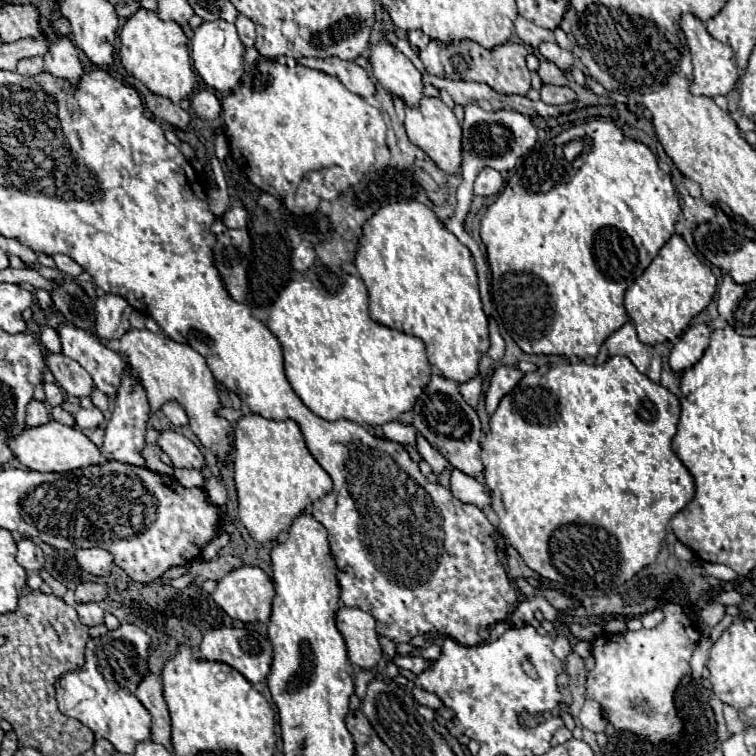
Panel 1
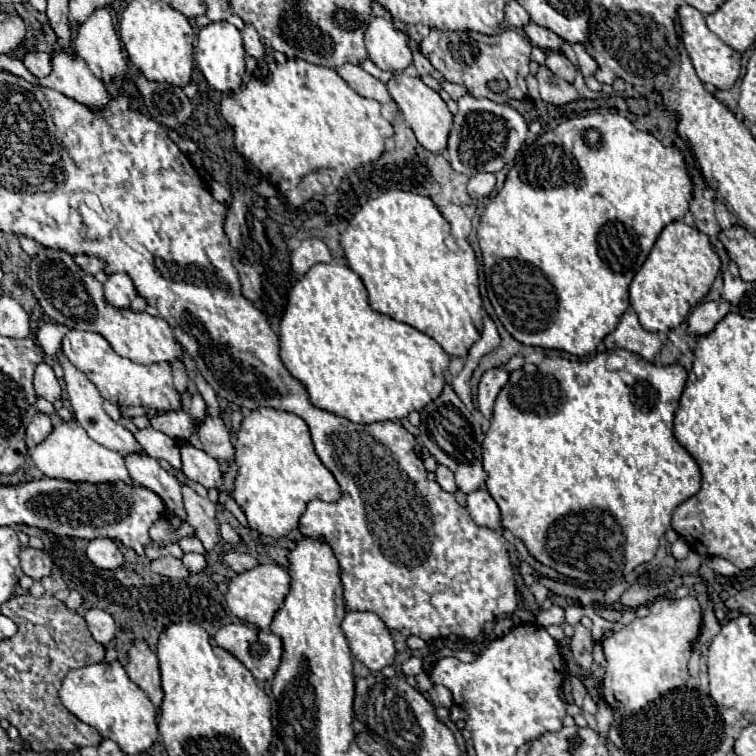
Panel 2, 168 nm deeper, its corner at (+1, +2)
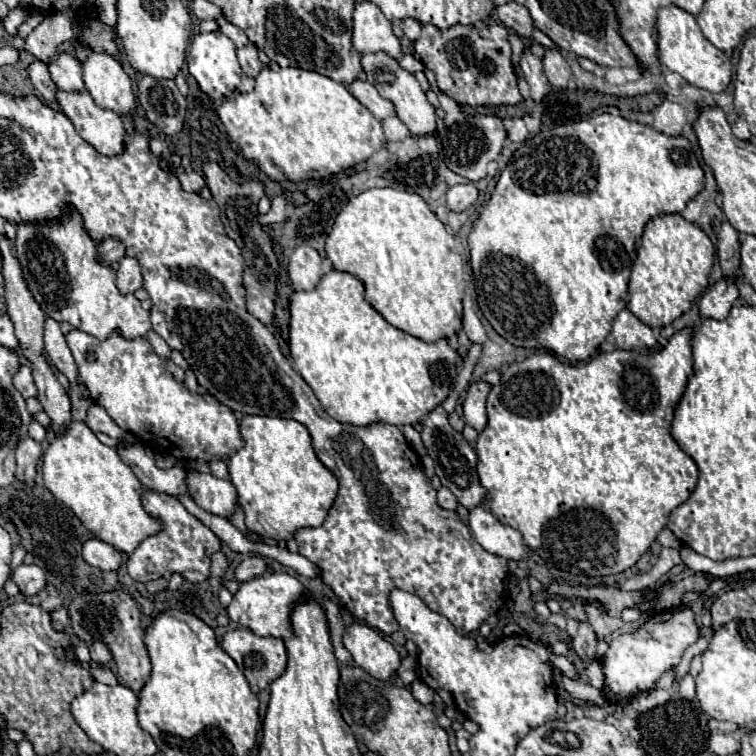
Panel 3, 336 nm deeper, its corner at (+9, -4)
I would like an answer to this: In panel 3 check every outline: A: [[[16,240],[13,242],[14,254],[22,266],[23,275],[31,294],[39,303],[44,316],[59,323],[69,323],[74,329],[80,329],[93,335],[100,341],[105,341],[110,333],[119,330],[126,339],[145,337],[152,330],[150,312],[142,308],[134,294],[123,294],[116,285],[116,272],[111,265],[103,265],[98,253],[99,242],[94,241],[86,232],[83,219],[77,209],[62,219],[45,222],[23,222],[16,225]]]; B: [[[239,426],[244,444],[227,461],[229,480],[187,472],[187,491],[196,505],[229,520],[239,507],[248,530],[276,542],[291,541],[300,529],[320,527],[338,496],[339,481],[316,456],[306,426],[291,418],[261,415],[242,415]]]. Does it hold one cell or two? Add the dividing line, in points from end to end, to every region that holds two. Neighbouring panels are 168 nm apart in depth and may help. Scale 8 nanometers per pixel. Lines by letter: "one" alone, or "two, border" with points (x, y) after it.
A: one
B: two, border (229, 480), (235, 489), (238, 506)

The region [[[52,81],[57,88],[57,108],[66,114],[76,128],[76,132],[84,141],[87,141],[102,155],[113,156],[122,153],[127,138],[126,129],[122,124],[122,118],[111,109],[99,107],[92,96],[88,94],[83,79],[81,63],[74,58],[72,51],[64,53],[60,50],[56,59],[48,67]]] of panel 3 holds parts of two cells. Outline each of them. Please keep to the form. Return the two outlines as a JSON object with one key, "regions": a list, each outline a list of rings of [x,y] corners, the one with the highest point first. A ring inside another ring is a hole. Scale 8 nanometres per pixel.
{"regions":[[[[60,50],[48,69],[57,90],[72,93],[87,92],[81,63],[74,58],[72,51],[64,53],[64,50]]],[[[57,90],[57,108],[66,114],[76,128],[76,132],[102,155],[113,156],[122,153],[127,138],[122,118],[111,109],[99,107],[88,92],[72,93]]]]}

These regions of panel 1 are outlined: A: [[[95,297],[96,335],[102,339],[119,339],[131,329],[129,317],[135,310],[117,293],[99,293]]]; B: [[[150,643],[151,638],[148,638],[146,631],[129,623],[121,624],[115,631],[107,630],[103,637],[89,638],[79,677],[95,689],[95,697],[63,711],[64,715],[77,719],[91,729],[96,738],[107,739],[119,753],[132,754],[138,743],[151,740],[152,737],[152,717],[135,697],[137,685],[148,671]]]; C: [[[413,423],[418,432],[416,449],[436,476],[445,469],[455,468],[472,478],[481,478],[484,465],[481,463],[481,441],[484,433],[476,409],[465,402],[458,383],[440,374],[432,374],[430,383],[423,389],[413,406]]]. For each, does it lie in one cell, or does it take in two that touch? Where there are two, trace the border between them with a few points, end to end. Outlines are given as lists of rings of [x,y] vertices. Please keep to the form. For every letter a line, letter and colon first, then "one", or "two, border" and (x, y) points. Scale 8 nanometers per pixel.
A: one
B: one
C: two, border (418, 434), (435, 449), (450, 465)

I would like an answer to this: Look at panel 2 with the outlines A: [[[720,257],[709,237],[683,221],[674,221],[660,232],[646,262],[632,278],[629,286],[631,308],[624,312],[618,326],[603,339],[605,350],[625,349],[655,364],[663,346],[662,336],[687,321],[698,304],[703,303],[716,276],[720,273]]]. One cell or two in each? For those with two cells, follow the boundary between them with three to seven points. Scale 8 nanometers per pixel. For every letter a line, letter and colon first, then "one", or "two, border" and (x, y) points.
A: two, border (631, 307), (641, 326), (650, 332), (660, 335)

